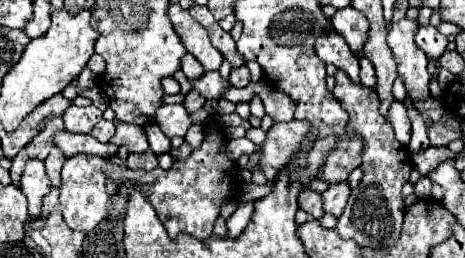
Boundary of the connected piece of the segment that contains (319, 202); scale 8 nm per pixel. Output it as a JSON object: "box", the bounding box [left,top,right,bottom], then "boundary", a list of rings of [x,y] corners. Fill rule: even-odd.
{"box":[299,188,323,218],"boundary":[[[303,188],[299,194],[299,208],[307,210],[313,218],[321,218],[323,212],[323,198],[321,192],[315,192],[311,188]]]}

